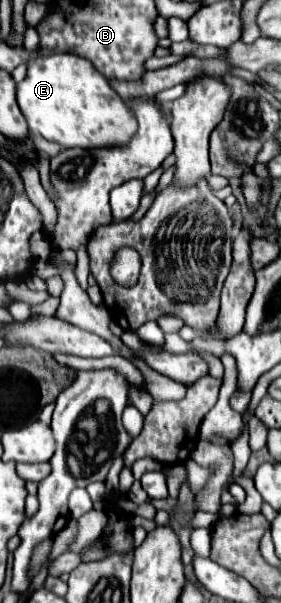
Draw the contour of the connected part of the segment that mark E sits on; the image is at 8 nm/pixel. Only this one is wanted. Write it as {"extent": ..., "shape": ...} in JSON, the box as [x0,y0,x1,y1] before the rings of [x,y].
{"extent":[16,54,136,148],"shape":[[[50,54],[28,62],[28,74],[16,86],[16,100],[28,122],[28,130],[50,142],[58,142],[62,148],[126,144],[136,132],[136,120],[128,104],[108,86],[90,60],[76,54]]]}

